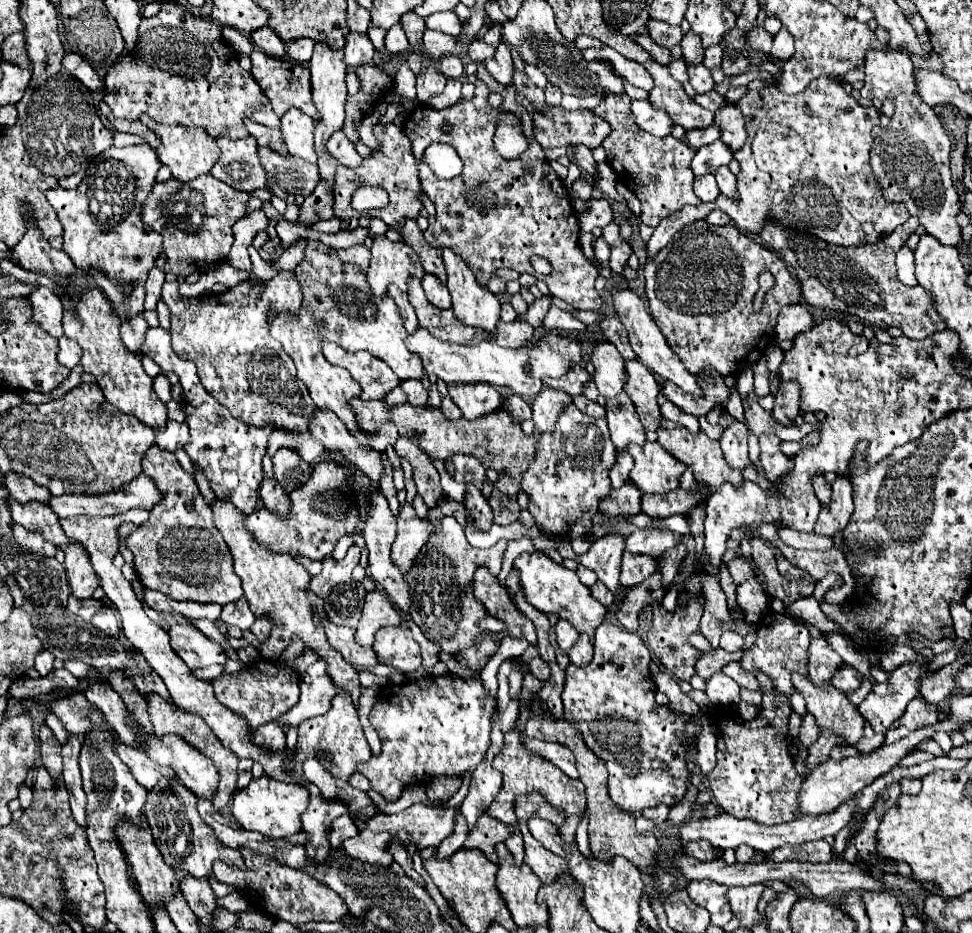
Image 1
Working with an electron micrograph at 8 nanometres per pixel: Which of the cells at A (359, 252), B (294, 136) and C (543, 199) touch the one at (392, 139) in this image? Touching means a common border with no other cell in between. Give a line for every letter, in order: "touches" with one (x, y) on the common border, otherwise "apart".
A: apart
B: apart
C: touches (414, 157)

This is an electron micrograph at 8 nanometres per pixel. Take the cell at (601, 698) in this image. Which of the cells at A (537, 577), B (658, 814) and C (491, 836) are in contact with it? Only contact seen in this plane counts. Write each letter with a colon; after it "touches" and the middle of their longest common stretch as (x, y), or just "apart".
A: touches (596, 629)
B: touches (656, 805)
C: apart

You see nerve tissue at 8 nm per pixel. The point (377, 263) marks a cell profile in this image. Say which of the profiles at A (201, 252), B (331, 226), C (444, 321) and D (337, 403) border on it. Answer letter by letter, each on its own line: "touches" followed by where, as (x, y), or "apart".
A: apart
B: apart
C: touches (408, 281)
D: touches (371, 289)

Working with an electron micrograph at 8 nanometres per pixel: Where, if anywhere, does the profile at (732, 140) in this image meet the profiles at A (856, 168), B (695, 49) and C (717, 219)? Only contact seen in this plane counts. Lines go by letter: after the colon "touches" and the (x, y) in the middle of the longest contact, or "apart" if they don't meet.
A: touches (744, 127)
B: apart
C: apart

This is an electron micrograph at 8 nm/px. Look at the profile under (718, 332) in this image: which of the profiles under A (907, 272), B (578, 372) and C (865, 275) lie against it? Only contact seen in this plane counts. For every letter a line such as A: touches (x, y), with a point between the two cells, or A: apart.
A: apart
B: apart
C: touches (785, 263)

